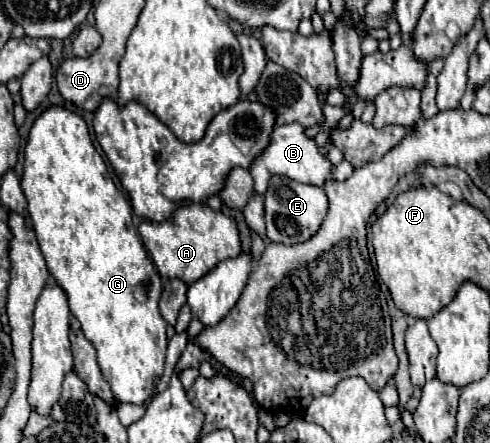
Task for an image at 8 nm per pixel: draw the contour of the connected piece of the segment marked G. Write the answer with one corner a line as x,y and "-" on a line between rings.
49,106
33,122
25,146
21,188
27,198
27,212
47,270
67,294
69,310
81,322
87,340
95,346
101,374
109,382
113,398
121,404
143,404
153,396
165,366
167,322
157,308
161,298
161,278
133,224
133,210
111,180
101,154
91,142
89,128
79,114
63,106

